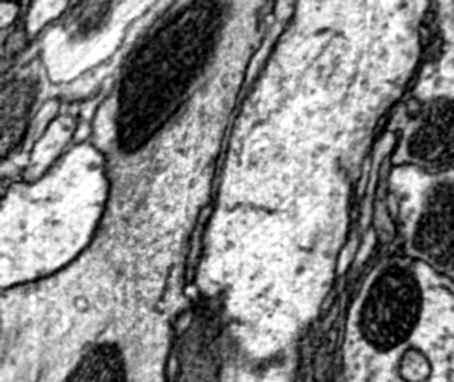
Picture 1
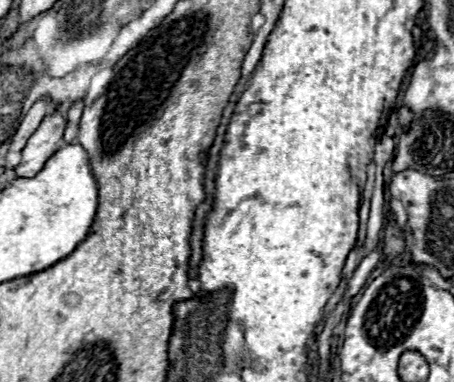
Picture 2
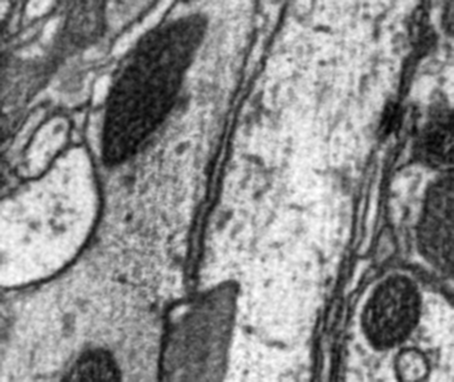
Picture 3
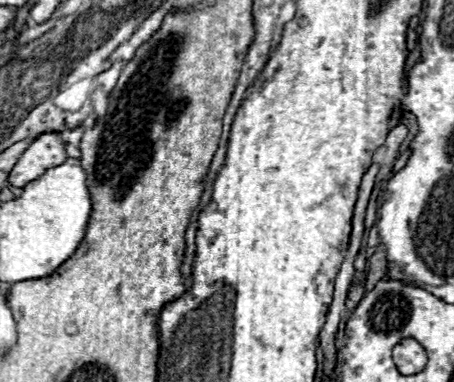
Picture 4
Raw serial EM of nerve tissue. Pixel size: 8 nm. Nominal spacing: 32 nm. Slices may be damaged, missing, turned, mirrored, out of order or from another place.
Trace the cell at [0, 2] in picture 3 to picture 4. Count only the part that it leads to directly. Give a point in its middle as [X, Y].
[0, 19]

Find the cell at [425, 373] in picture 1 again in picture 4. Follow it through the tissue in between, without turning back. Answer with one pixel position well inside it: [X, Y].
[410, 357]

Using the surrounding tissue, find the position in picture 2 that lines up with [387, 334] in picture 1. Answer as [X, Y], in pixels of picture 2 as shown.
[387, 337]

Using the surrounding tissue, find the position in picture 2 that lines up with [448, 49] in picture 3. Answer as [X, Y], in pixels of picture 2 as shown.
[448, 53]

